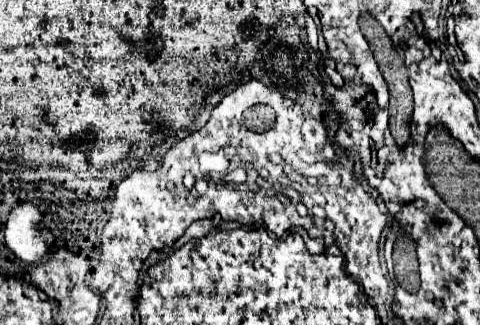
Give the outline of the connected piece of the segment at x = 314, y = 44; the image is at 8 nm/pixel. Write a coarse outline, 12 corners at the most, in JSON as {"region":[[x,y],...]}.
{"region":[[306,16],[308,43],[318,49],[318,30],[313,18]]}

